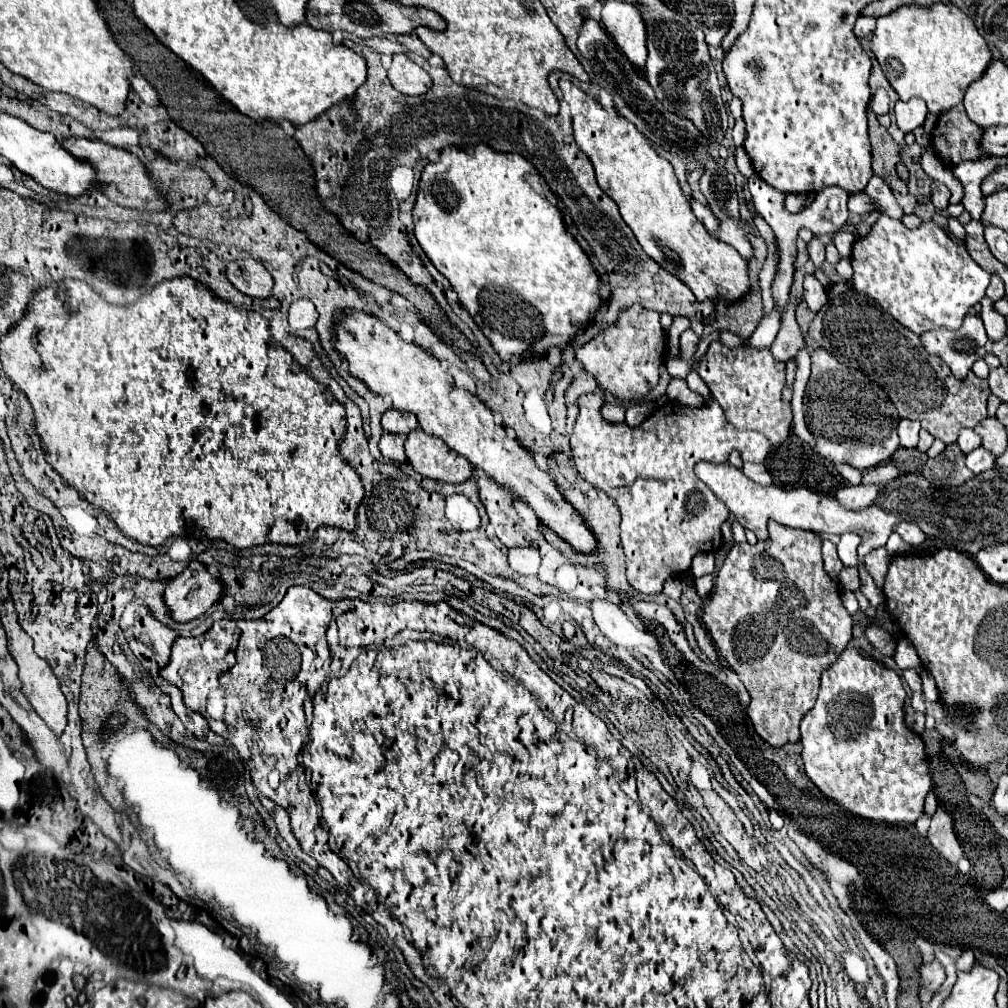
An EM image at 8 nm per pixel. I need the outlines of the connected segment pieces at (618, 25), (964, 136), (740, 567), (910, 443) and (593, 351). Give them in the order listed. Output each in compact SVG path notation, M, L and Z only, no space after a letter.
M606 1L602 25L614 37L620 51L642 69L646 63L646 23L642 19L642 7L626 1Z
M952 109L938 117L938 125L932 131L932 147L944 163L954 165L962 161L977 160L984 156L978 149L982 131L982 127L974 127L974 123L966 119L964 111Z
M770 521L768 523L768 539L766 541L758 541L756 545L748 545L748 543L738 543L730 549L728 557L724 559L724 565L718 571L716 583L714 583L714 591L708 603L704 603L704 611L702 611L702 621L708 627L714 645L718 649L718 653L724 657L724 661L738 673L738 677L742 679L742 683L746 685L748 693L750 693L750 707L748 707L748 715L752 719L752 725L756 729L756 733L770 743L772 747L784 747L786 743L796 743L800 739L800 731L798 725L804 717L804 713L814 705L816 697L818 697L818 687L820 687L820 675L822 671L826 671L826 667L830 667L834 661L838 661L838 657L842 655L842 651L846 649L848 641L852 639L852 619L846 613L842 599L840 599L840 585L826 573L824 569L824 561L822 561L822 553L820 553L820 543L822 537L818 533L812 531L802 531L802 529L794 529L794 527L786 527L780 523Z
M902 419L898 423L898 435L900 435L900 445L902 447L916 447L918 443L918 433L920 433L920 423L918 421L910 421L910 419Z
M630 307L620 313L616 325L596 335L590 343L576 351L576 359L584 369L596 377L600 387L612 393L620 403L632 403L646 397L658 385L662 359L666 359L666 331L660 325L658 311L646 311L644 307Z

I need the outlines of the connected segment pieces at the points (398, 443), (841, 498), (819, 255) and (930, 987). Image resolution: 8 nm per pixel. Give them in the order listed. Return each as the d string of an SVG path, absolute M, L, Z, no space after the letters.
M384 433L380 439L380 453L392 461L392 463L404 463L406 455L404 455L404 441L406 435L394 435L394 433Z
M858 485L858 487L844 487L836 493L838 503L842 503L846 509L852 511L862 511L866 507L870 507L870 503L874 503L876 495L878 495L878 485Z
M812 239L808 243L808 253L810 253L810 259L814 261L814 267L820 269L824 263L824 243L818 239Z
M938 961L920 965L918 973L920 973L920 987L926 989L926 991L936 991L944 983L944 979L946 979L944 967Z

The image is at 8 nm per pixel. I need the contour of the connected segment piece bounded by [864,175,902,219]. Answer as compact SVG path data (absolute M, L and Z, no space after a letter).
M872 175L872 179L868 181L864 193L874 201L878 213L888 215L888 217L894 217L894 219L900 219L902 217L902 209L896 203L890 187L878 175Z

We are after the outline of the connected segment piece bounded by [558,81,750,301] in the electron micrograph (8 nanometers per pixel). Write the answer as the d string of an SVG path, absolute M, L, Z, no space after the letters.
M570 81L558 83L570 105L574 139L580 151L592 161L600 189L616 201L622 219L634 231L642 249L666 271L682 279L698 301L716 297L740 299L750 287L746 261L732 245L712 239L702 223L694 219L690 201L684 197L670 161L662 159L650 141L618 111L606 111L598 99Z

